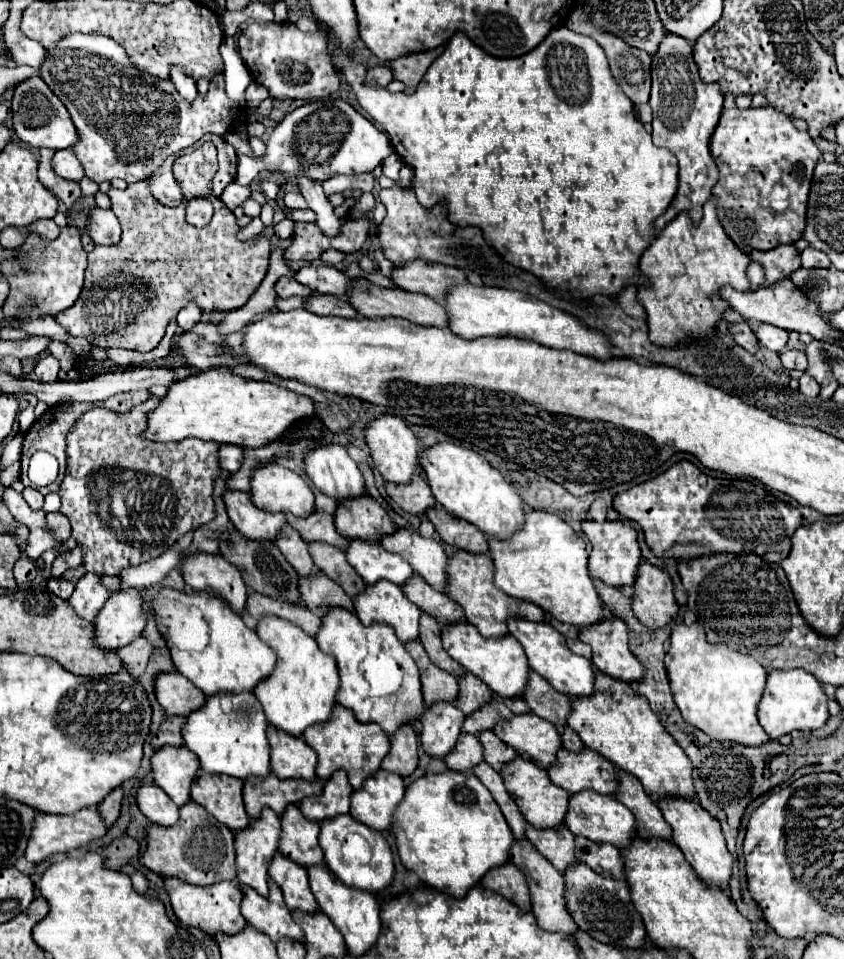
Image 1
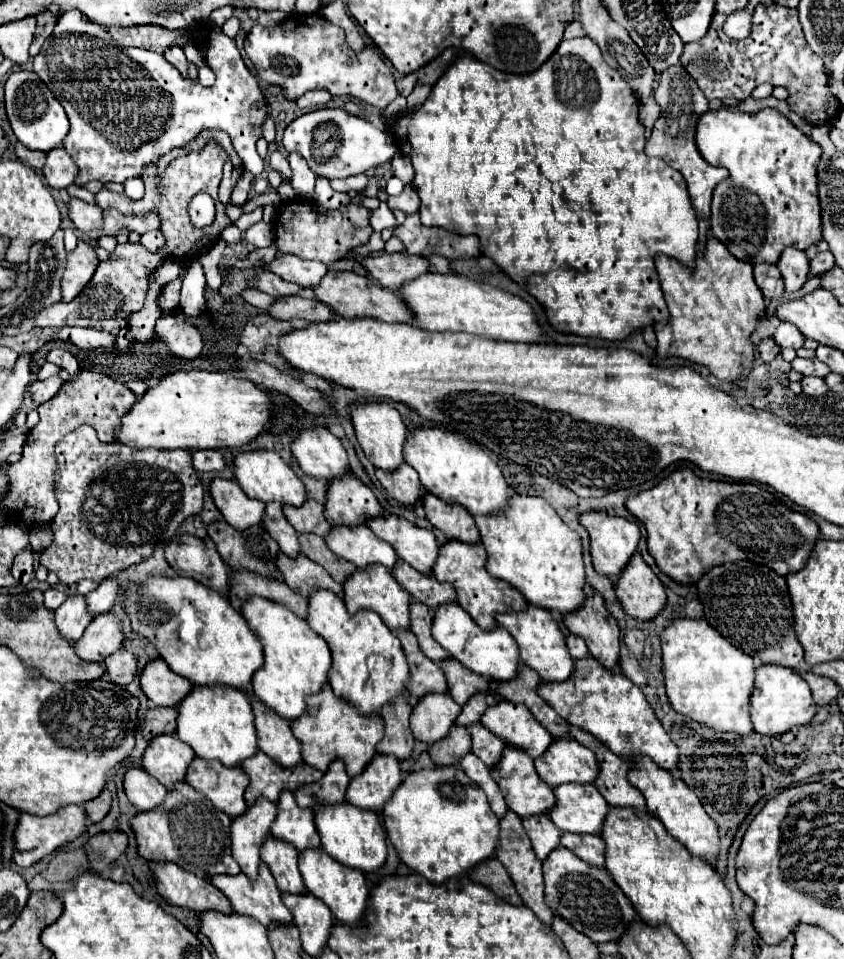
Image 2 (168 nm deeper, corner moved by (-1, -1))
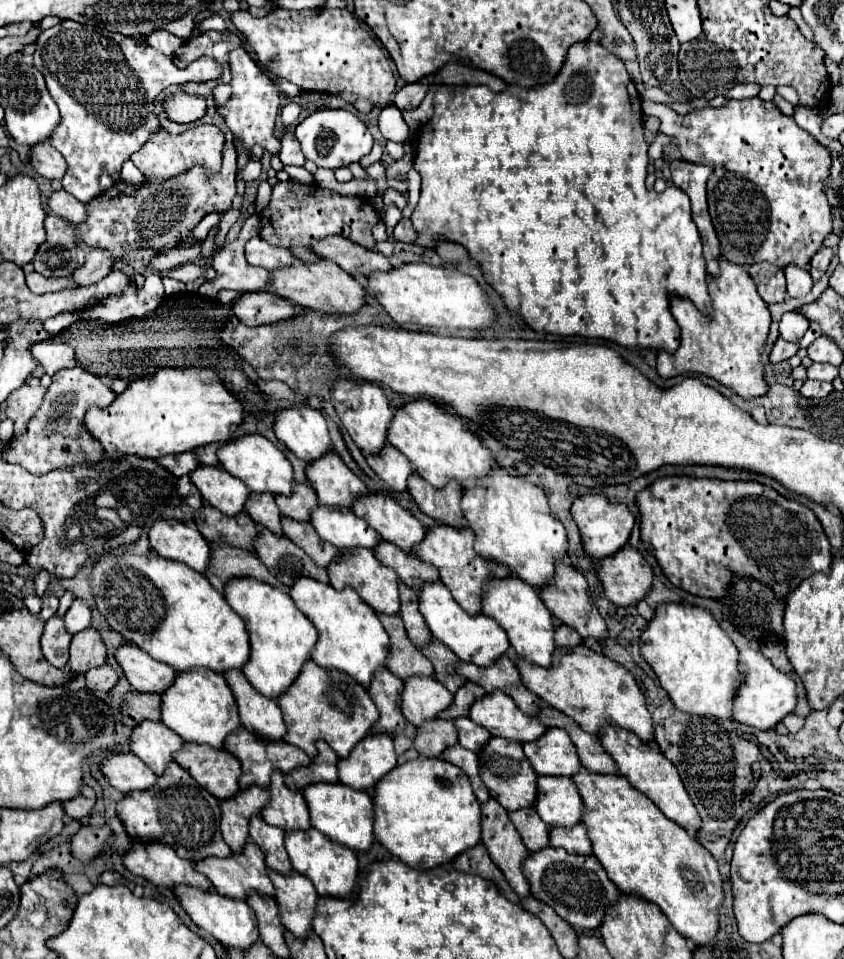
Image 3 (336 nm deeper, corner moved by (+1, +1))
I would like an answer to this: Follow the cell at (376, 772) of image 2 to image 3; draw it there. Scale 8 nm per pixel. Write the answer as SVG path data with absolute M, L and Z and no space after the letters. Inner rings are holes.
M369 735L345 761L339 759L339 777L341 783L353 789L371 791L373 785L397 767L397 755L393 749L391 737Z

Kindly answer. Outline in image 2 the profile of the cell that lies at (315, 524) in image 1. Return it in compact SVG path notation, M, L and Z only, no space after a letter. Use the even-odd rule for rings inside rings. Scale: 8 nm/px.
M307 499L301 507L283 505L283 513L287 521L297 529L297 533L315 533L315 535L327 537L331 531L331 525L327 523L323 511L325 507L311 499Z

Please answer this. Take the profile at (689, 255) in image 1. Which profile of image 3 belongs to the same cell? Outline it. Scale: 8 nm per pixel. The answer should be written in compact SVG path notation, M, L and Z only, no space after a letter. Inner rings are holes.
M721 259L719 267L721 275L709 281L709 293L715 309L713 319L697 313L699 309L687 299L671 301L671 313L681 327L681 345L673 355L665 351L657 355L657 373L663 379L683 373L707 375L733 389L741 399L749 401L755 397L763 397L769 389L761 365L761 353L769 337L771 315L767 303L761 301L753 279L741 265Z

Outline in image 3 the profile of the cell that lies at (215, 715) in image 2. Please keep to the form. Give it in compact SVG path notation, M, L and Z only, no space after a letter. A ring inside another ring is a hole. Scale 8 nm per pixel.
M205 669L203 673L177 673L177 681L173 681L173 685L169 685L165 693L161 693L161 721L177 735L181 735L183 741L205 743L215 749L223 745L227 733L241 725L237 703L225 677L221 673L209 673L209 669Z

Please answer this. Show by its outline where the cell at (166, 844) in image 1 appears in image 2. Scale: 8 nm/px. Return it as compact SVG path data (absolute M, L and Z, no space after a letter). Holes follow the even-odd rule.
M185 781L167 793L159 809L137 813L131 819L131 827L137 837L137 851L145 861L169 861L209 881L215 875L237 875L241 871L231 855L231 819Z

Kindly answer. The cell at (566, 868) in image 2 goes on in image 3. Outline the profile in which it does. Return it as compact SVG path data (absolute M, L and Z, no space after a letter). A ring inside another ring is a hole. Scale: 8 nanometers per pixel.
M545 847L531 853L523 861L523 873L529 881L531 895L555 909L575 929L597 929L605 917L605 911L613 905L619 889L607 877L603 865L593 855L571 855L565 849Z

